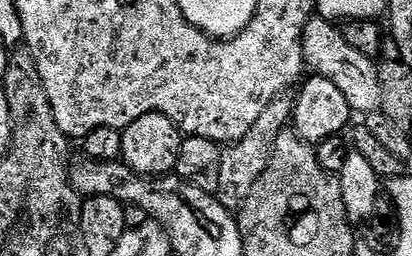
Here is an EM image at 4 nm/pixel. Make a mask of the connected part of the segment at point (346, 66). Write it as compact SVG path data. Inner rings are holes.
M311 17L306 23L306 28L302 34L302 58L305 66L310 67L315 76L332 81L340 93L348 101L351 112L357 107L373 107L377 112L383 106L384 96L378 81L378 69L375 60L364 57L364 53L356 53L352 45L342 35L341 30L331 20L321 17Z

